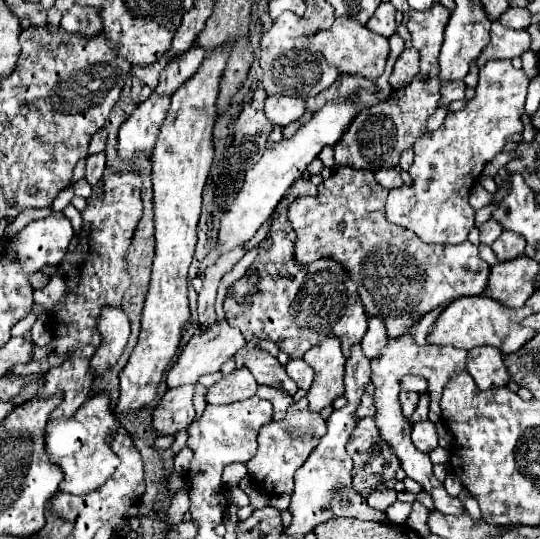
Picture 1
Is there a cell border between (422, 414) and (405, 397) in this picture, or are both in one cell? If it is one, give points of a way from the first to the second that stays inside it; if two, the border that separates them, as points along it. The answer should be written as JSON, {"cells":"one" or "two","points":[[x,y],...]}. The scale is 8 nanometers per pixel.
{"cells":"two","points":[[408,418],[411,417],[411,415],[414,413],[414,410],[416,410],[421,395]]}

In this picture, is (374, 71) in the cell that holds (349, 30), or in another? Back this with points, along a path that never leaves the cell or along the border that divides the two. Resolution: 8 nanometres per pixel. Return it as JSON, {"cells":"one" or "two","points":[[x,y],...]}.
{"cells":"one","points":[[360,59],[371,67]]}

